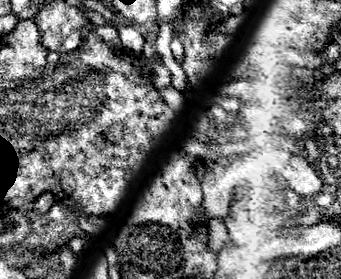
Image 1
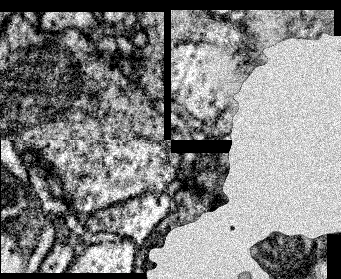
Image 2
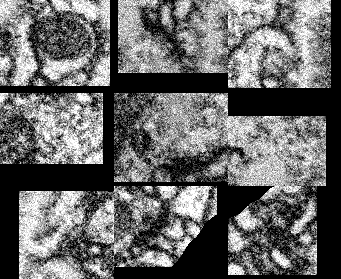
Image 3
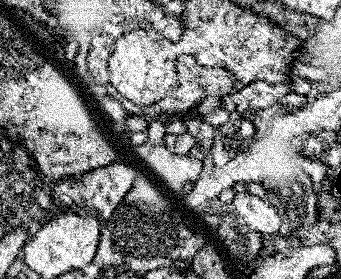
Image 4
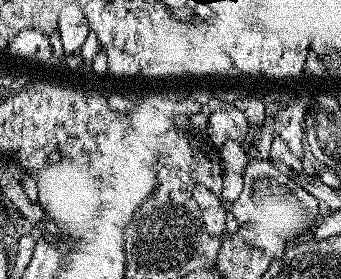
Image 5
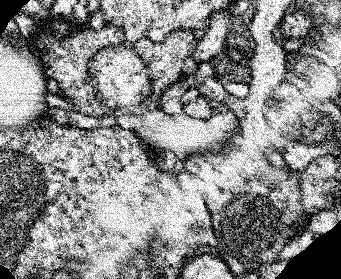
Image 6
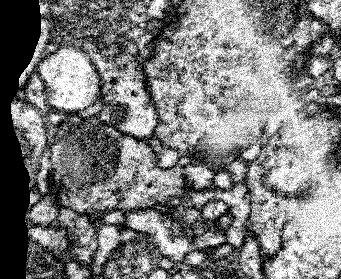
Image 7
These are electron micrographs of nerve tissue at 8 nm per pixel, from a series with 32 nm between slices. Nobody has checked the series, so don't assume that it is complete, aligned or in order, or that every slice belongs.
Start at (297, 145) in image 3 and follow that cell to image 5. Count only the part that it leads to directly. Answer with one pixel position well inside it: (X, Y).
(260, 28)

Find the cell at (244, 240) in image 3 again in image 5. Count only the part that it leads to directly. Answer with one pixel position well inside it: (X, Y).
(74, 28)

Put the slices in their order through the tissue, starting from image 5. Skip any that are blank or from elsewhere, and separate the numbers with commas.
5, 2, 4, 6, 7, 1, 3

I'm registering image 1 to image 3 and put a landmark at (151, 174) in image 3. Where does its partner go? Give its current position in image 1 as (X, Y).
(38, 195)

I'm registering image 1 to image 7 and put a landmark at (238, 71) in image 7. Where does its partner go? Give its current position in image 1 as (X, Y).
(122, 135)

